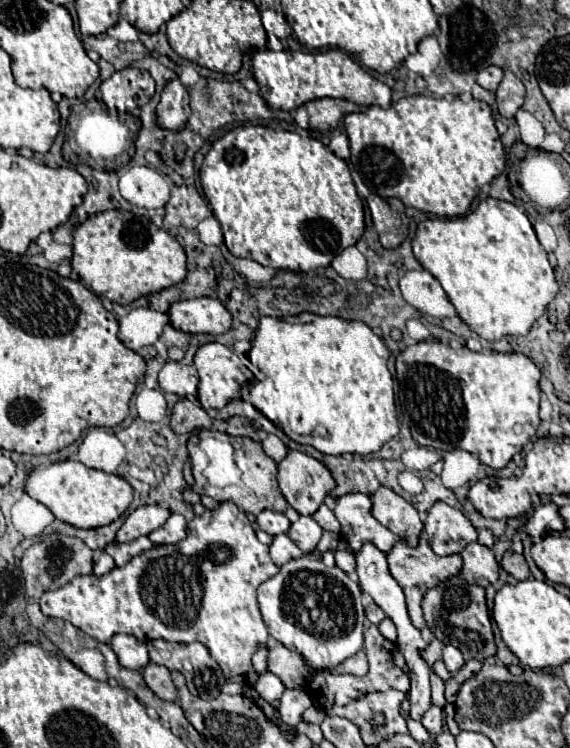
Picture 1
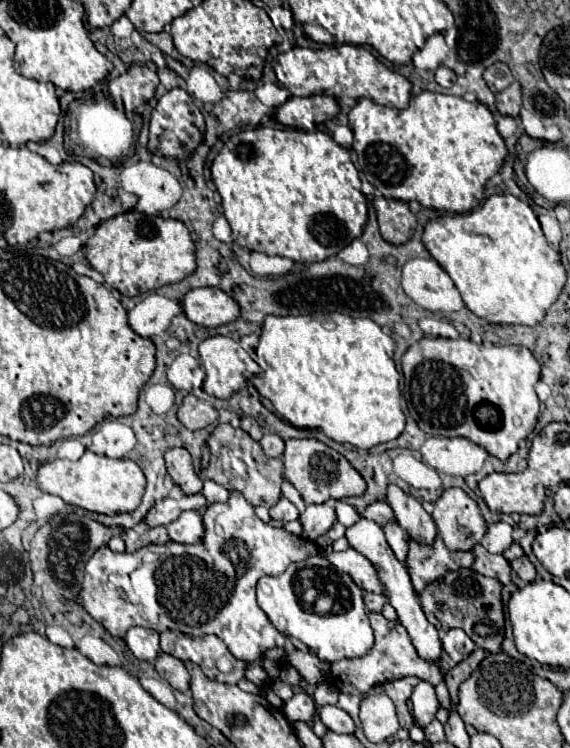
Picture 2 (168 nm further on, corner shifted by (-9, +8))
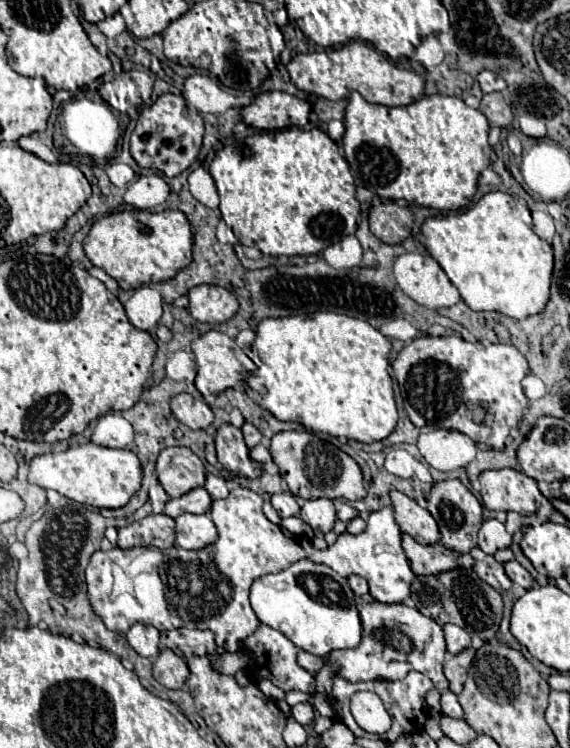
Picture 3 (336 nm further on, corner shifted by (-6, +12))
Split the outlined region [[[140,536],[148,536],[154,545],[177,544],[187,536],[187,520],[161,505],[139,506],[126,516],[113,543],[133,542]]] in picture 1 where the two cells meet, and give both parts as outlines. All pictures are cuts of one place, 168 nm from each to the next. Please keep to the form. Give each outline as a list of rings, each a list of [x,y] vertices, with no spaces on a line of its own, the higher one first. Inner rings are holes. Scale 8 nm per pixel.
[[[145,505],[135,508],[126,516],[124,524],[116,532],[114,544],[133,542],[140,536],[148,536],[150,532],[160,528],[164,521],[170,517],[171,511],[161,505]]]
[[[171,512],[160,528],[148,534],[148,539],[154,545],[177,544],[187,536],[187,520],[183,514]]]

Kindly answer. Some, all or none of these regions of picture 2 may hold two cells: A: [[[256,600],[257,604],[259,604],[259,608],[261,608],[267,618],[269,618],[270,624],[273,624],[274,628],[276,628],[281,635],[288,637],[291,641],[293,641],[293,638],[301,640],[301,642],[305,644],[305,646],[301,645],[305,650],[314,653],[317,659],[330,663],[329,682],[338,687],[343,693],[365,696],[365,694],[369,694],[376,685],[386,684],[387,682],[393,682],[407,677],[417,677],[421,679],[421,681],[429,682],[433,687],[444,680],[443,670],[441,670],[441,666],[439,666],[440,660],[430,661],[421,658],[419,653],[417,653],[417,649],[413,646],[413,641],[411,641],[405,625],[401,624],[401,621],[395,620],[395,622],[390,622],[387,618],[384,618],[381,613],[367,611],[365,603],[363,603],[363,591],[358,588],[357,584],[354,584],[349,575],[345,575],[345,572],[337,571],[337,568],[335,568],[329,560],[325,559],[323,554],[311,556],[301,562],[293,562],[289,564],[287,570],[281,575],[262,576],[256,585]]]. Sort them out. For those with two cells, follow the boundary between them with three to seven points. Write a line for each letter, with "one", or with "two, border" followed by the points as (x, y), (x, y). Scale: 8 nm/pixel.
A: two, border (368, 611), (366, 616), (373, 633), (372, 646), (363, 655), (338, 659), (330, 663)

